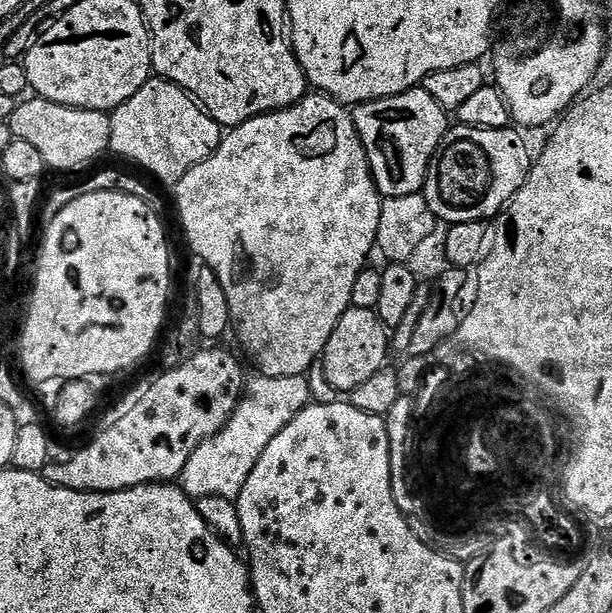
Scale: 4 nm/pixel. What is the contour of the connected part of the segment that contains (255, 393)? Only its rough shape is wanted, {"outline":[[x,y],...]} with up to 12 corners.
{"outline":[[254,375],[184,463],[197,499],[237,499],[264,447],[311,404],[305,376]]}

